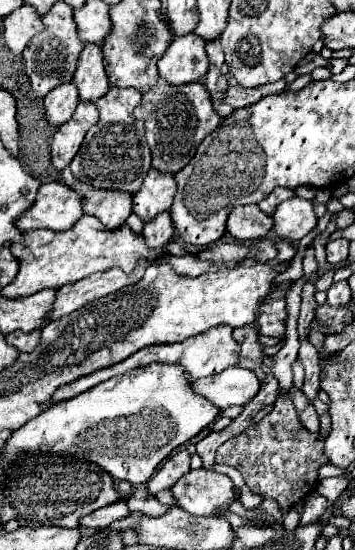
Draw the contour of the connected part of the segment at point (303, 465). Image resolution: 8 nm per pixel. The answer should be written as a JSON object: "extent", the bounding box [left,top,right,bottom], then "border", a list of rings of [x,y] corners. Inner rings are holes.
{"extent":[216,242,328,510],"border":[[[310,242],[304,248],[304,276],[300,280],[296,280],[286,294],[286,302],[288,302],[288,306],[286,306],[286,310],[288,310],[286,338],[284,338],[282,348],[274,354],[276,364],[272,366],[274,376],[280,382],[280,394],[274,402],[274,410],[268,416],[264,416],[260,422],[250,424],[246,432],[226,440],[216,452],[216,462],[234,466],[244,476],[244,482],[252,490],[252,494],[276,500],[282,510],[290,510],[296,500],[306,498],[306,494],[310,494],[316,488],[318,468],[328,462],[326,456],[322,454],[324,442],[318,440],[318,434],[306,432],[306,428],[300,424],[298,412],[296,412],[296,408],[288,396],[288,392],[292,388],[292,364],[294,364],[294,360],[298,356],[298,348],[300,348],[298,330],[296,330],[296,320],[298,320],[300,302],[302,302],[300,294],[302,294],[302,286],[310,280],[310,274],[316,270],[318,270],[318,264],[314,258],[314,244]],[[296,474],[300,476],[300,482],[292,480]],[[296,484],[300,484],[300,498],[294,498],[296,496]]]}

